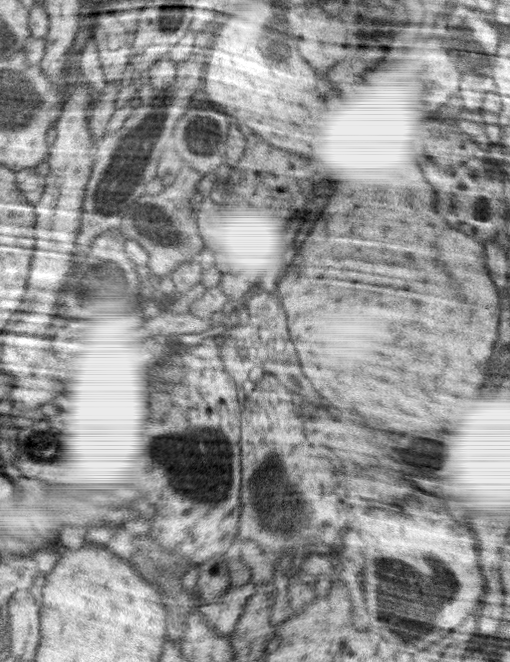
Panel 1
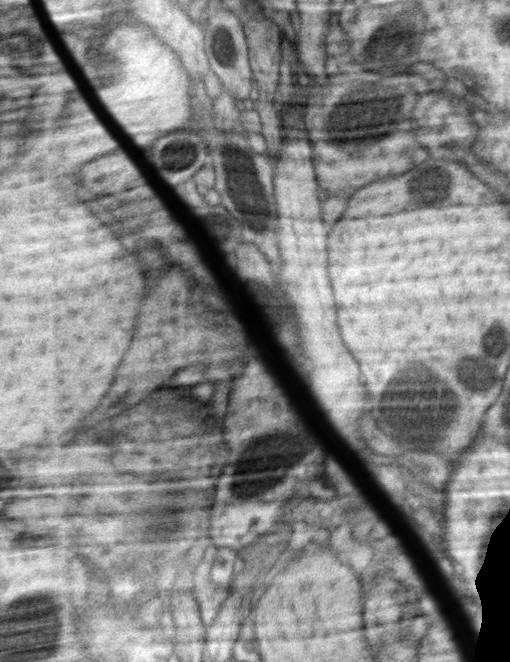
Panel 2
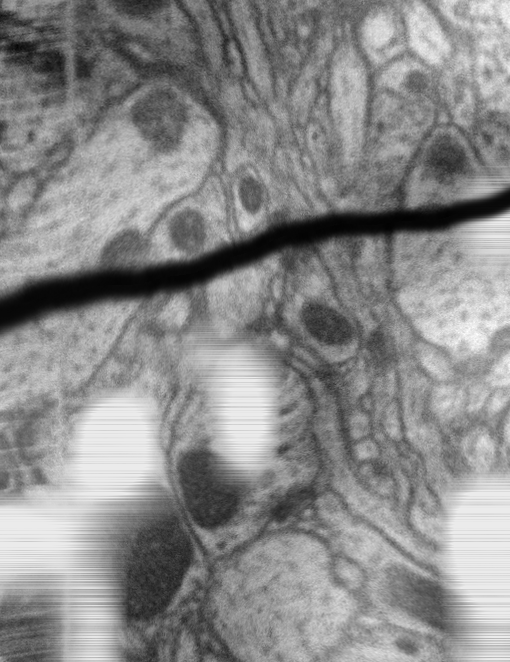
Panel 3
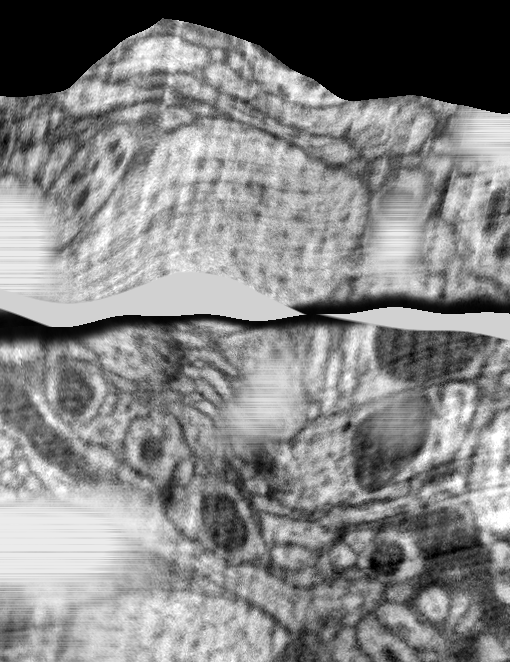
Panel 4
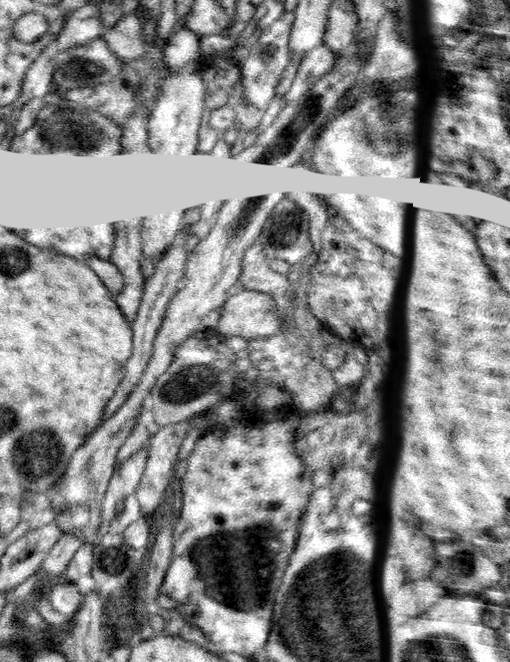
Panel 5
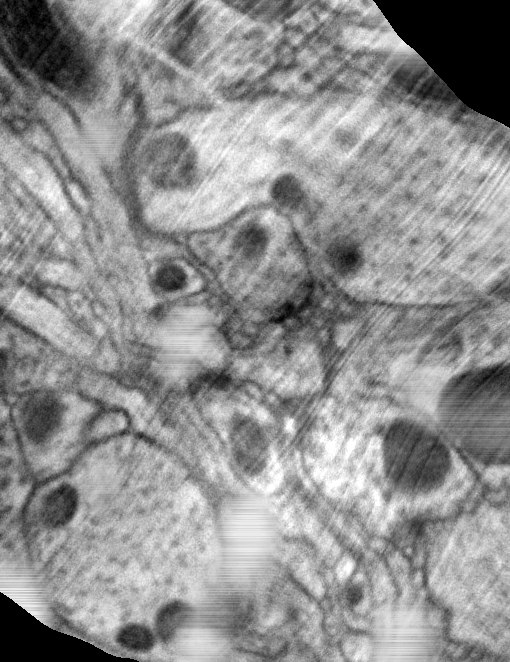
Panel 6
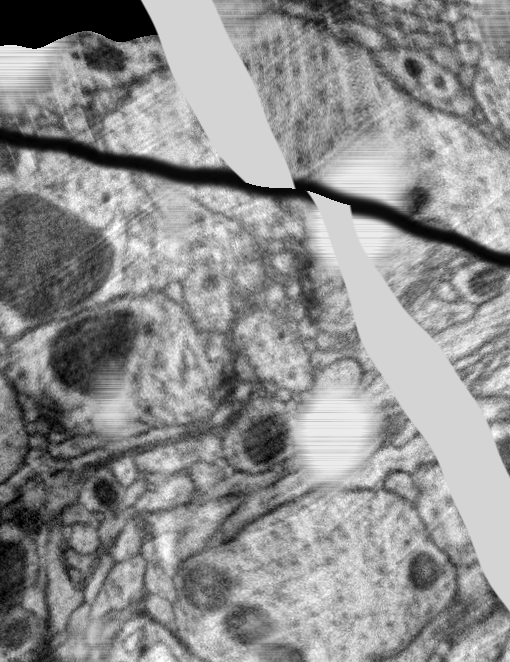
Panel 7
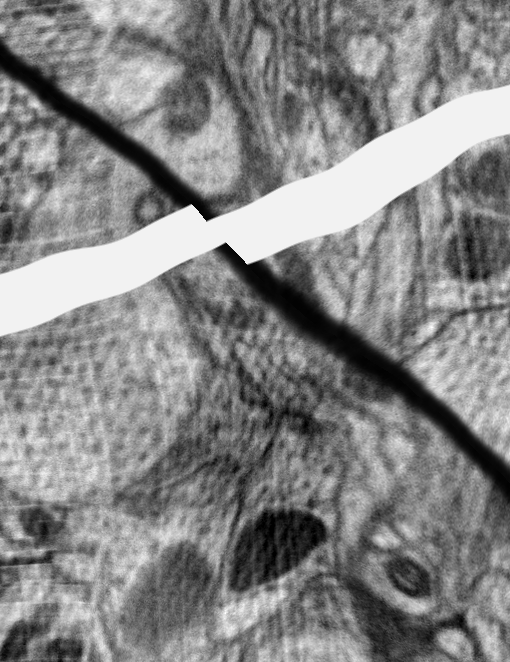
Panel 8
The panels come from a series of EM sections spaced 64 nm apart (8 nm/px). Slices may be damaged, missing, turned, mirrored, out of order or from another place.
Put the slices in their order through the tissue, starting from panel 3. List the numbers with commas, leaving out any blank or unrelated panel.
3, 6, 7, 5, 4, 8, 1, 2

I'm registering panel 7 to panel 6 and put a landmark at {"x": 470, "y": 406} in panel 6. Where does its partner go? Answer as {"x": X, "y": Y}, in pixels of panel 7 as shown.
{"x": 78, "y": 270}

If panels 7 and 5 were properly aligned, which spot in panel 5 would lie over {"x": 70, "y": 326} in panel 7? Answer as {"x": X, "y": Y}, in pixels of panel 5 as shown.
{"x": 266, "y": 594}

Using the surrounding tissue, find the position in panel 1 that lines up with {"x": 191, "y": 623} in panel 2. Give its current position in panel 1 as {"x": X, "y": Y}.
{"x": 250, "y": 620}

